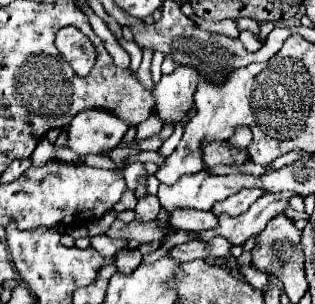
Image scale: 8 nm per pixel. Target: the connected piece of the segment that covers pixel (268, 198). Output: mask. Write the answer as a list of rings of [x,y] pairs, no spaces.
[[[266,192],[246,212],[242,212],[238,216],[220,214],[218,228],[199,232],[198,236],[201,240],[224,236],[224,238],[232,238],[232,244],[244,244],[250,236],[260,234],[272,218],[284,214],[286,208],[290,206],[288,200],[292,196],[294,194],[288,194],[288,192]]]

